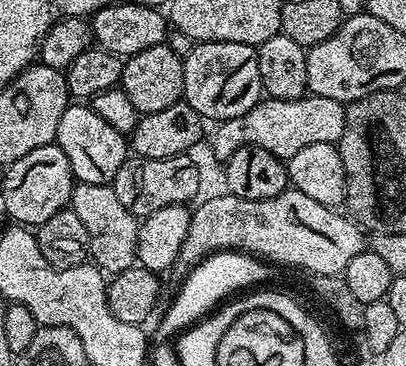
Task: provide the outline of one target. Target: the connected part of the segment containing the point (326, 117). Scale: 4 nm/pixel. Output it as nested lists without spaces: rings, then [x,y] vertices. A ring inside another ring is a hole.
[[[311,93],[295,100],[266,97],[251,112],[243,112],[243,116],[235,116],[235,120],[222,122],[214,129],[213,154],[228,160],[239,148],[258,146],[267,148],[276,158],[288,160],[310,144],[336,144],[345,131],[345,108],[346,103]]]

